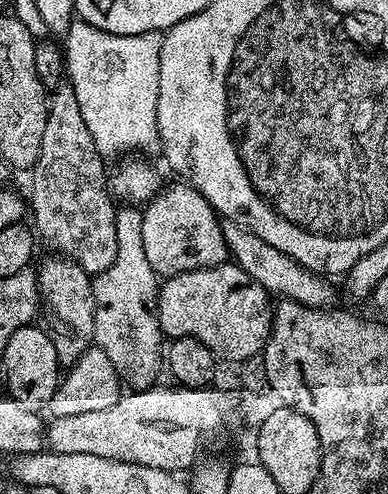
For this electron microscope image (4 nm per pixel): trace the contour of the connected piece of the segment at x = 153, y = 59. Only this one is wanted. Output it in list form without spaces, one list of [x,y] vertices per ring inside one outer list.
[[[73,21],[62,36],[64,70],[67,82],[72,84],[82,118],[90,131],[94,145],[104,157],[125,153],[148,153],[160,146],[158,133],[158,69],[162,53],[163,34],[159,31],[117,33],[94,29],[92,23]]]

